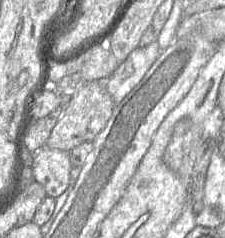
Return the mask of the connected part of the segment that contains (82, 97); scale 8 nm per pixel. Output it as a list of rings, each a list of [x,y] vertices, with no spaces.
[[[105,81],[82,82],[65,105],[62,116],[57,121],[46,141],[46,147],[70,152],[83,142],[93,141],[106,126],[113,113],[114,107],[115,103],[105,88]]]

